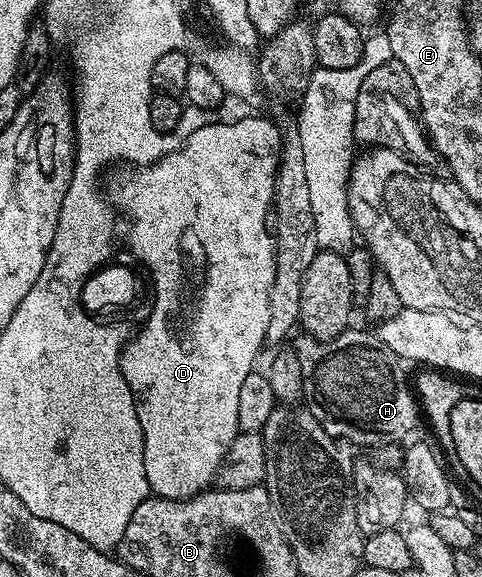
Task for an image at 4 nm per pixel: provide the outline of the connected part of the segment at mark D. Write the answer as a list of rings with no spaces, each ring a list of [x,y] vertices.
[[[246,116],[243,120],[232,121],[231,124],[206,124],[203,128],[196,129],[183,142],[182,148],[175,147],[159,160],[139,167],[134,170],[138,172],[130,172],[118,180],[117,207],[121,211],[123,208],[127,218],[134,223],[134,229],[130,232],[130,252],[140,263],[146,264],[147,270],[154,275],[154,312],[146,319],[145,324],[137,329],[138,333],[135,336],[133,333],[132,338],[127,339],[126,347],[122,350],[122,373],[132,390],[138,421],[142,427],[144,474],[150,483],[151,493],[157,499],[188,500],[199,492],[207,491],[217,477],[224,454],[228,454],[232,442],[238,437],[240,385],[250,372],[255,371],[254,359],[257,358],[258,351],[264,348],[268,334],[268,294],[272,294],[272,282],[276,274],[274,237],[268,227],[268,221],[274,207],[274,187],[278,163],[282,157],[283,135],[283,131],[279,131],[266,116]]]

